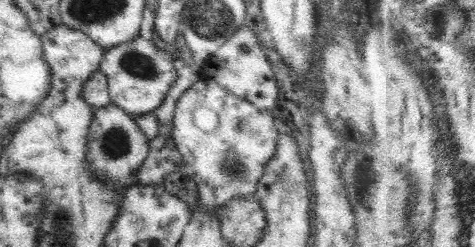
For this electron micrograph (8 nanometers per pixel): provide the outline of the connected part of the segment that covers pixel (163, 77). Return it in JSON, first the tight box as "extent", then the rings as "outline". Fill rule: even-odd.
{"extent":[98,36,177,116],"outline":[[[138,36],[102,51],[98,69],[107,76],[110,102],[132,116],[155,112],[167,95],[167,91],[177,81],[171,54],[161,50],[152,41]]]}

